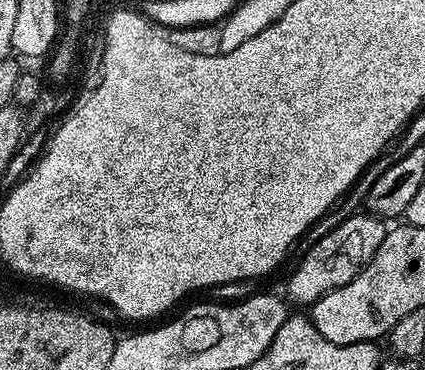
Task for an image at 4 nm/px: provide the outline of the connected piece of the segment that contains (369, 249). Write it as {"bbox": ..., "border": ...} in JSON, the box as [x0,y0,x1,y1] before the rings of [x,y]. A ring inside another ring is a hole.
{"bbox":[287,214,389,306],"border":[[[374,214],[351,216],[331,228],[307,253],[295,268],[295,273],[287,280],[287,296],[295,304],[310,306],[325,294],[353,282],[363,267],[377,254],[381,242],[389,231],[388,225]]]}

